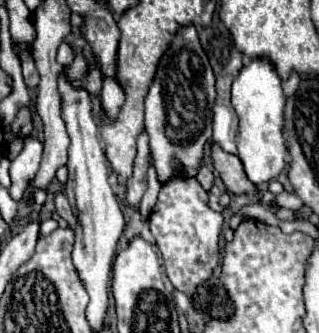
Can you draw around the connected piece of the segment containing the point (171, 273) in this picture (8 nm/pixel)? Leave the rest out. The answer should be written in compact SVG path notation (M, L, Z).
M179 174L161 186L157 204L149 218L149 230L165 260L165 272L175 290L195 296L197 288L211 278L215 266L219 264L221 226L223 216L209 208L207 192L197 178Z

